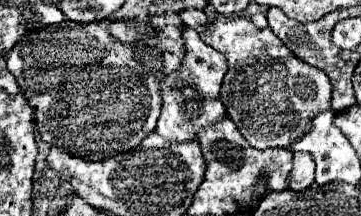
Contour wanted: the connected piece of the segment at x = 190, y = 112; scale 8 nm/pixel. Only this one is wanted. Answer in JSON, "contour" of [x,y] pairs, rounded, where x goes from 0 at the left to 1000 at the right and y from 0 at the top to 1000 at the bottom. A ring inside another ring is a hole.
{"contour":[[[518,125],[507,144],[507,181],[512,181],[512,273],[501,282],[501,310],[479,347],[463,347],[446,375],[452,495],[446,542],[435,560],[440,597],[429,597],[446,634],[490,653],[518,653],[535,625],[546,625],[562,588],[579,588],[584,569],[601,569],[607,551],[623,542],[623,495],[607,458],[607,412],[629,338],[629,273],[590,218],[568,208],[540,134]]]}

